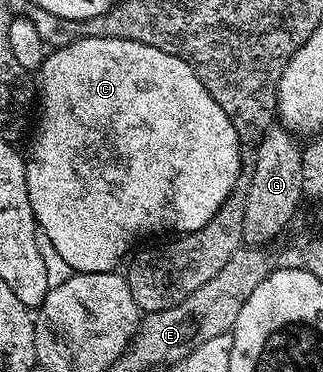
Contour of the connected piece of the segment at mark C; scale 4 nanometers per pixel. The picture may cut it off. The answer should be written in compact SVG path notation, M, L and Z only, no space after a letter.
M127 38L76 40L76 44L60 46L47 53L41 70L36 74L36 94L40 99L42 115L39 118L37 115L36 125L33 127L34 139L30 142L30 155L27 153L24 158L28 200L32 204L39 231L52 240L56 252L60 252L60 256L68 262L72 270L79 274L111 273L117 267L114 265L131 253L130 245L141 234L158 234L161 230L174 230L175 235L193 234L195 230L204 228L204 224L208 224L208 220L216 216L220 204L228 200L242 171L244 151L238 143L236 128L232 128L232 120L224 116L224 108L220 108L220 104L212 100L208 88L200 84L200 76L196 76L193 68L180 56L172 56L172 52L164 52L160 48L152 48L148 44L140 44Z

